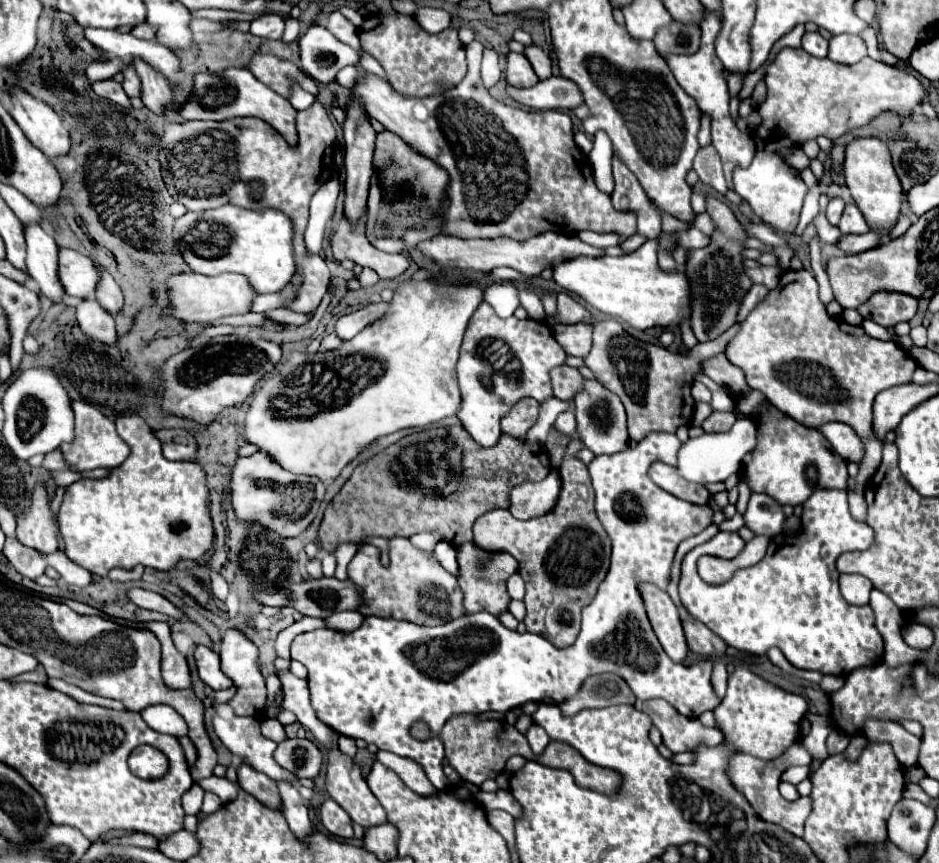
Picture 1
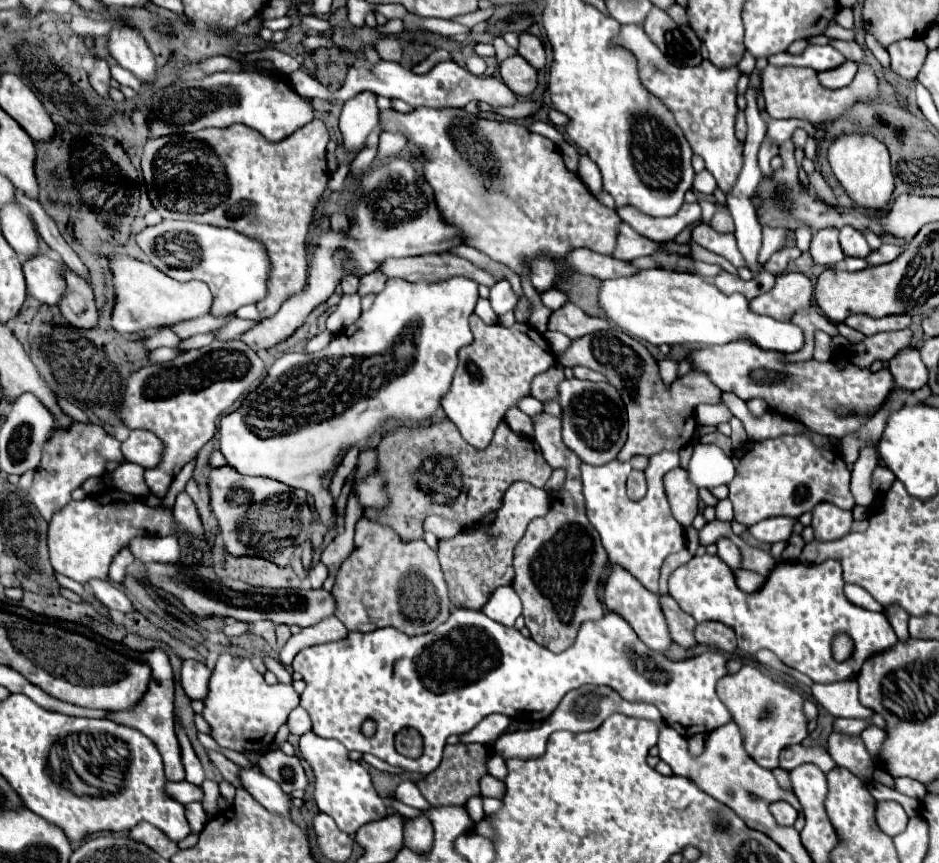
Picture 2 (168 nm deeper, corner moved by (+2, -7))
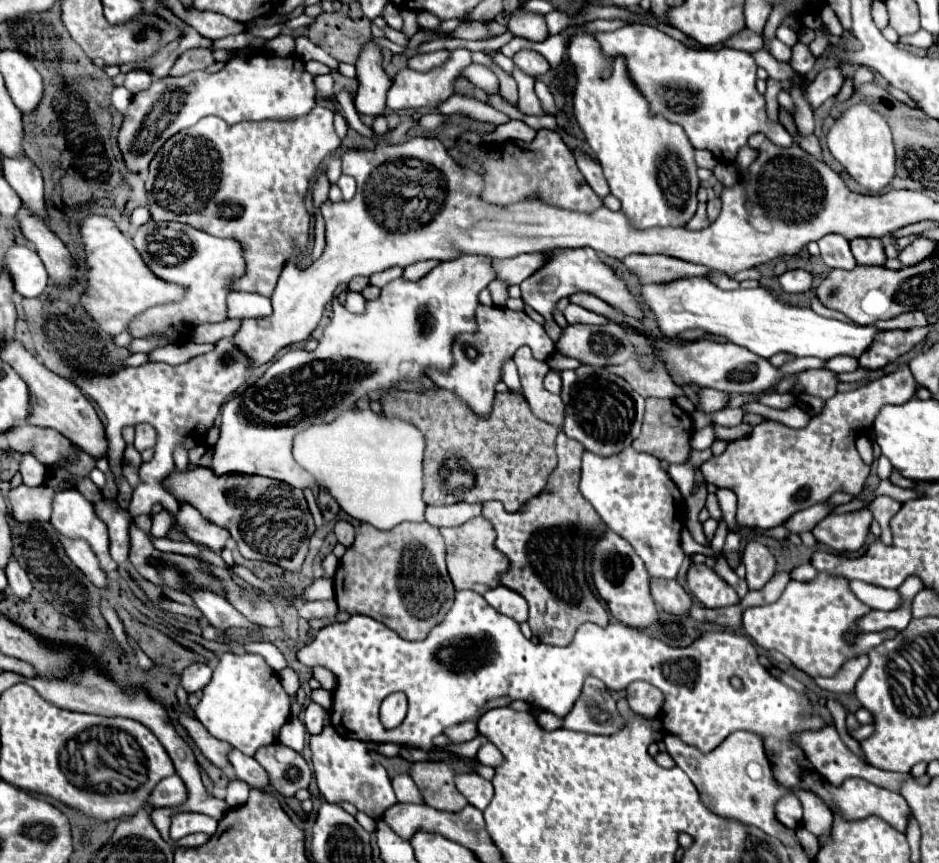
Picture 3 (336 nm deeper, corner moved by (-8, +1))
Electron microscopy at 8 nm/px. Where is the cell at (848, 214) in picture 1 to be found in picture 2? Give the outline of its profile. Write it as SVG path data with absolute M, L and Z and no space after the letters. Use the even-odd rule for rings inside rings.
M843 226L841 234L839 234L839 242L841 248L847 256L857 256L857 258L865 258L871 248L867 244L867 240L863 238L863 234L859 230L855 230L853 226Z

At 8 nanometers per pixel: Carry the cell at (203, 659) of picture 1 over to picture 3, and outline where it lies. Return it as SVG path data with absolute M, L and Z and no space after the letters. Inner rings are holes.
M191 664L181 672L181 686L187 692L203 690L211 678L211 668L205 664Z

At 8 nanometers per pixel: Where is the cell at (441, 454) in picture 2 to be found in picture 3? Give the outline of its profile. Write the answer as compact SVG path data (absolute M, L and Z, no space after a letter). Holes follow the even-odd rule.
M439 386L421 392L383 392L381 406L387 416L411 422L427 438L425 504L499 500L507 512L517 512L545 488L549 474L557 466L555 436L559 428L539 420L519 392L497 392L493 410L485 418L477 418L457 394Z

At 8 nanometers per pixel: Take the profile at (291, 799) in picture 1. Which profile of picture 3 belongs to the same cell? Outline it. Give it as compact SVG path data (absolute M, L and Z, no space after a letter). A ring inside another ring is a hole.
M235 748L229 752L229 764L233 766L237 778L247 782L251 788L261 788L261 786L269 784L267 772L261 768L261 764L255 758L245 756Z

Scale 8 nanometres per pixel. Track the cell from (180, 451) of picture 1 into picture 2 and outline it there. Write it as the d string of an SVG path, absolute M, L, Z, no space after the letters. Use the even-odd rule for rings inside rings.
M131 430L129 438L121 444L127 462L135 462L143 468L159 466L163 460L163 442L147 430Z

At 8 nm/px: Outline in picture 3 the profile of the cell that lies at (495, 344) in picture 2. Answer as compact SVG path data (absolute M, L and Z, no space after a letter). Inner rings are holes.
M477 306L477 332L473 334L457 334L453 340L453 366L447 372L429 370L429 380L441 388L447 388L459 394L477 414L489 414L493 398L495 398L495 382L501 380L501 364L513 358L515 350L521 346L529 346L533 356L545 360L555 352L555 342L547 336L545 328L533 322L525 312L501 310L497 306Z

